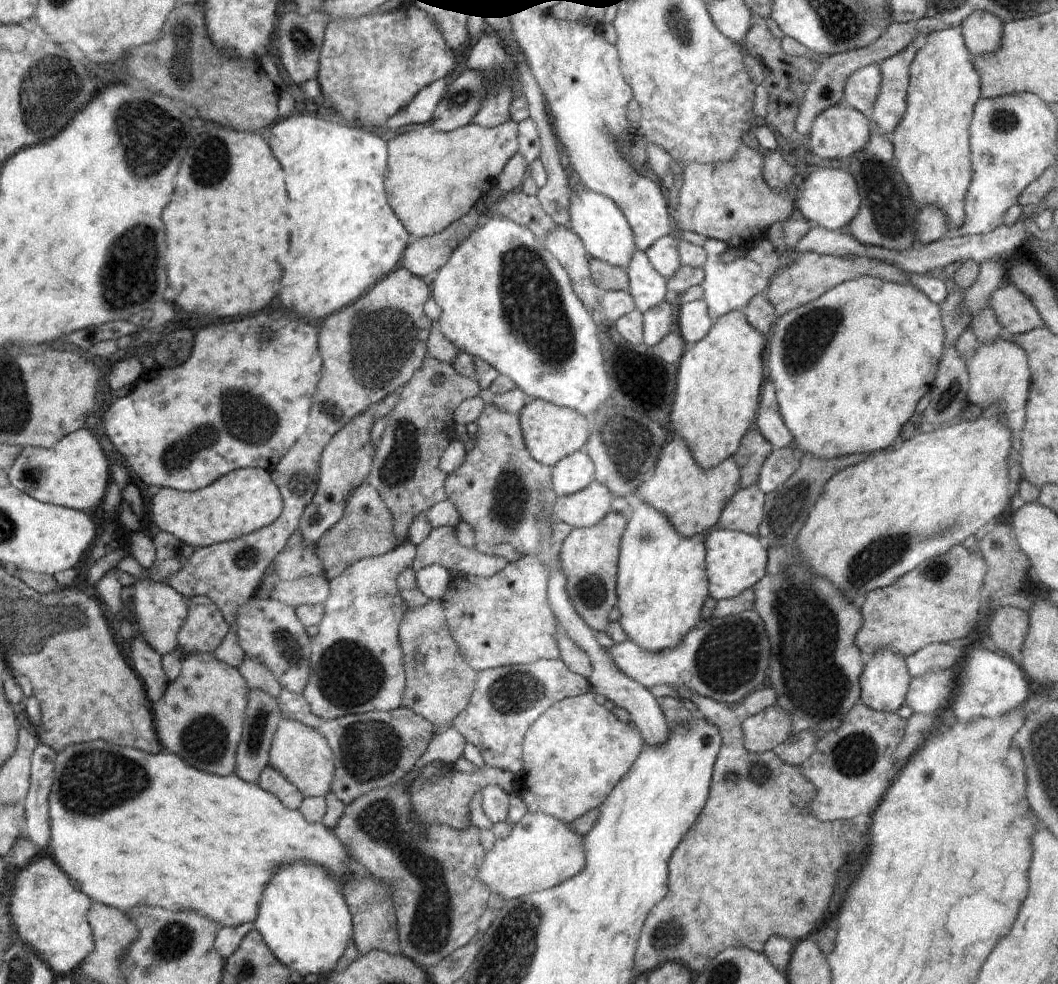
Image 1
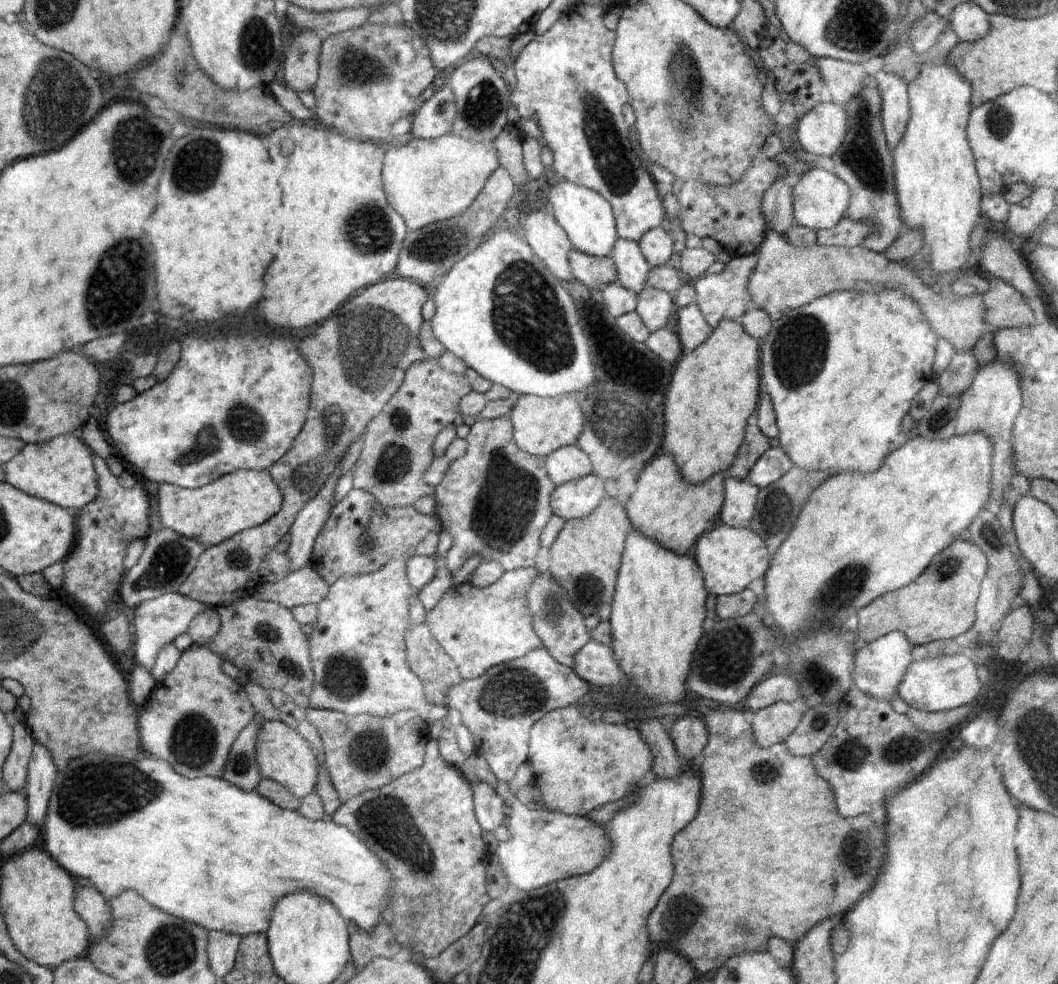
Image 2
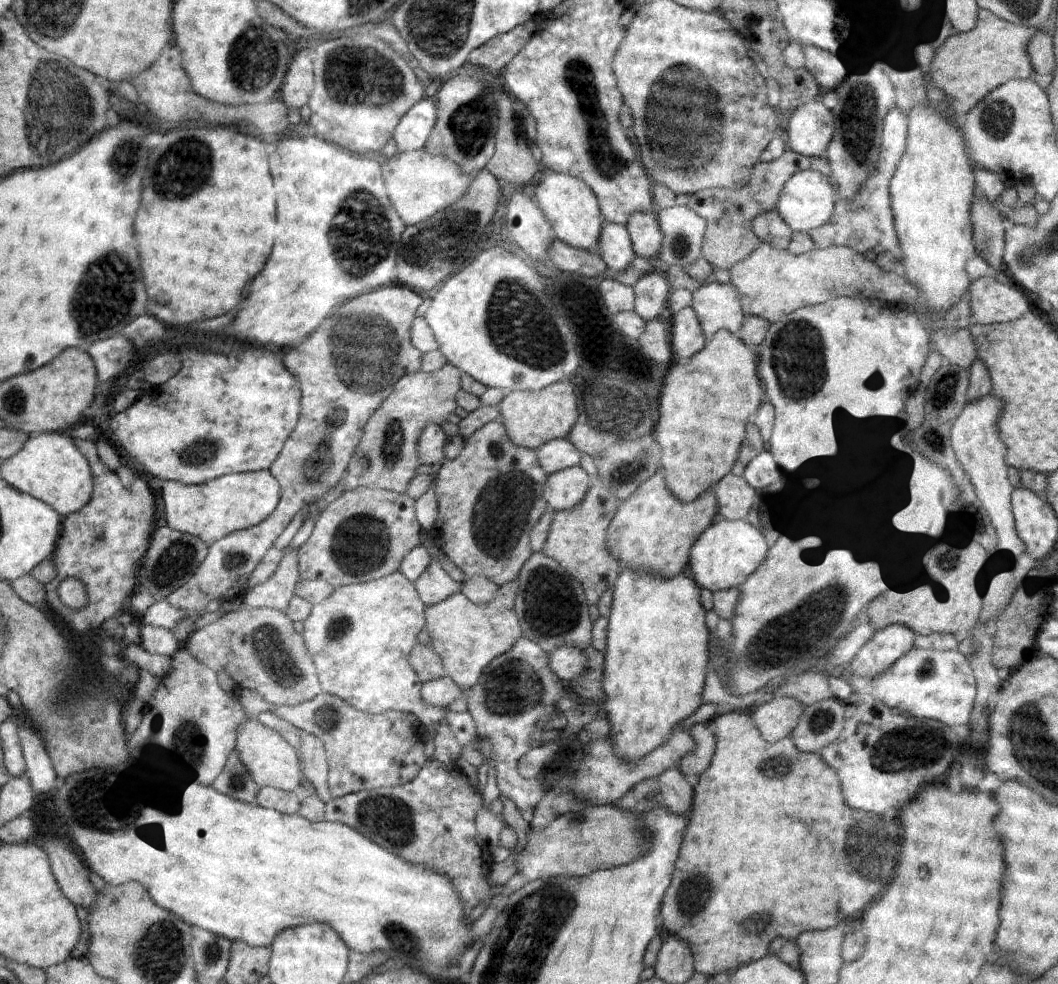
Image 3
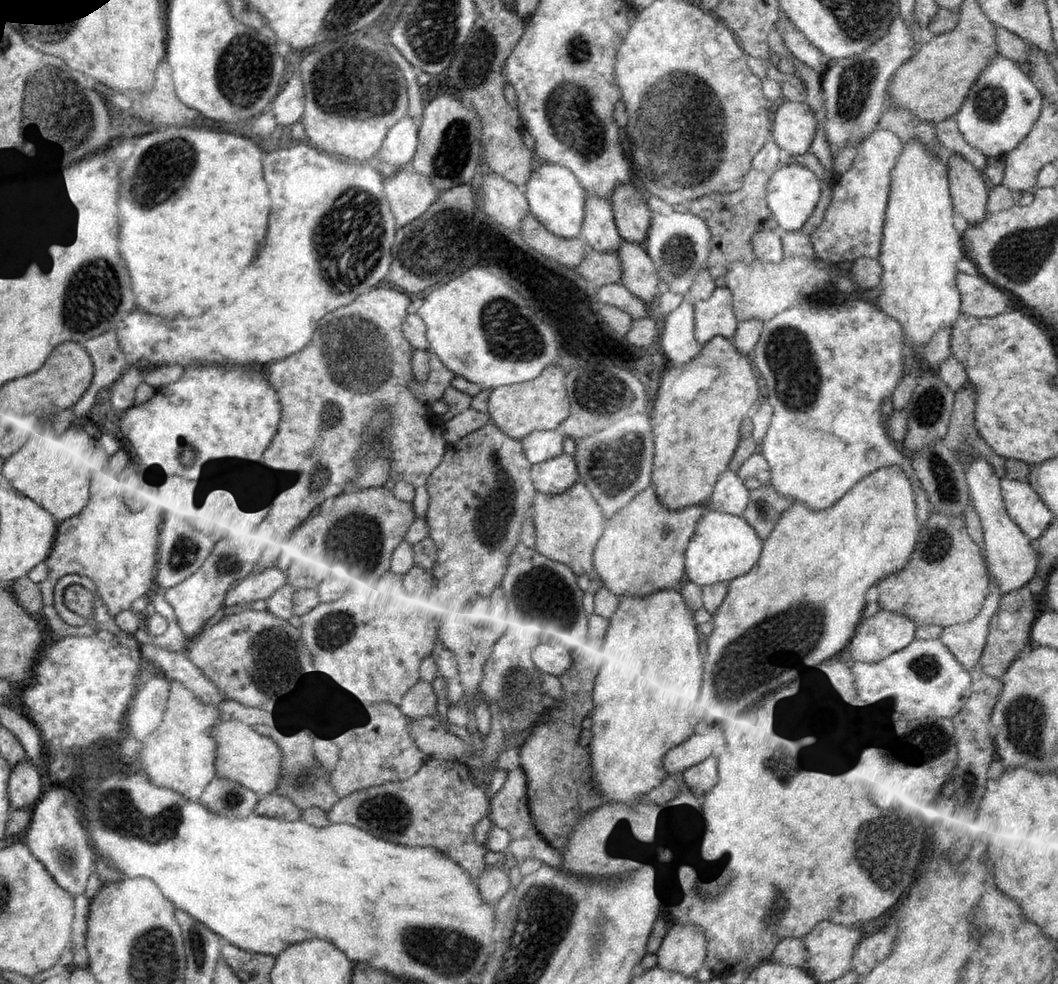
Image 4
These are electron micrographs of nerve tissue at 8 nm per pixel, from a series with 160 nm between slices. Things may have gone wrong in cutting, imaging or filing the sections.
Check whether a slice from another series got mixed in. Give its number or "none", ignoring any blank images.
none

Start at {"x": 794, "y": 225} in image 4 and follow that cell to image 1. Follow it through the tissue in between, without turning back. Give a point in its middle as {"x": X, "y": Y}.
{"x": 829, "y": 196}

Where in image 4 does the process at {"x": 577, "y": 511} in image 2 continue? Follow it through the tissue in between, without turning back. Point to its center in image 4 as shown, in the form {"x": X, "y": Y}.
{"x": 554, "y": 477}

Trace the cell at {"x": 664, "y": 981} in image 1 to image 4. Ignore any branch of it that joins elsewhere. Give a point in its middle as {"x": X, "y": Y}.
{"x": 685, "y": 949}

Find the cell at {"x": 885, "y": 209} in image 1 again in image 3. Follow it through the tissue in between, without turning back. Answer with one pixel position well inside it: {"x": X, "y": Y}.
{"x": 865, "y": 97}

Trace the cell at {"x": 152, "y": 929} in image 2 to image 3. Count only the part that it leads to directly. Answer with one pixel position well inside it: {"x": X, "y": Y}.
{"x": 148, "y": 951}

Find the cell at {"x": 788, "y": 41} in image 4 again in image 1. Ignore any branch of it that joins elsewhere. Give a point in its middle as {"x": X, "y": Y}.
{"x": 860, "y": 91}

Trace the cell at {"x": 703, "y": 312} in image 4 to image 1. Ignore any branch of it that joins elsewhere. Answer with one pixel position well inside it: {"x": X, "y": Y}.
{"x": 731, "y": 287}

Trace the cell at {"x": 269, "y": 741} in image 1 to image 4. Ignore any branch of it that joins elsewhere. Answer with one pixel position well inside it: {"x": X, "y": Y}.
{"x": 229, "y": 799}

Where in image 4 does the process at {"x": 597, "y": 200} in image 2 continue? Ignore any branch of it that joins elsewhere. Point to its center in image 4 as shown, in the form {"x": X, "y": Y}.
{"x": 554, "y": 197}

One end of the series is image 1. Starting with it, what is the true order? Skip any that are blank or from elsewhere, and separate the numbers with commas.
1, 2, 3, 4

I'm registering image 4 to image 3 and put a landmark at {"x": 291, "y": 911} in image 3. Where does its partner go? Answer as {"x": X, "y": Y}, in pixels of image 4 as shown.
{"x": 295, "y": 912}

